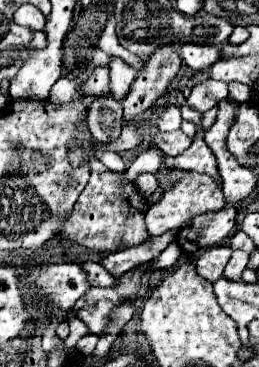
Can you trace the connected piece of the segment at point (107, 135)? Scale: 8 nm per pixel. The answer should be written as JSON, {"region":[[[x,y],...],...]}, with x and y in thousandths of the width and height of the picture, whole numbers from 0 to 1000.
{"region":[[[432,262],[363,267],[340,289],[340,349],[371,387],[425,392],[471,354],[471,289]]]}

